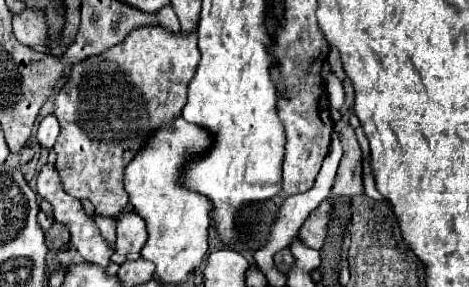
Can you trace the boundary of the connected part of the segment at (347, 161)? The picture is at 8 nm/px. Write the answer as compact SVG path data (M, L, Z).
M348 124L340 132L340 142L344 148L344 156L340 160L338 176L332 188L332 198L338 196L354 196L356 192L362 192L362 152L358 146L358 140L354 136L354 128Z

